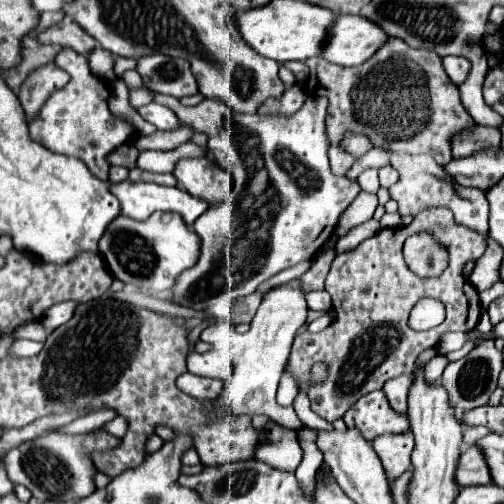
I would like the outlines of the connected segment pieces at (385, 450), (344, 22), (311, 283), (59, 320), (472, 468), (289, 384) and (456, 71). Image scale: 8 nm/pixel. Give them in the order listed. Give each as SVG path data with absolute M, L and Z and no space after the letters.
M411 431L397 435L379 435L373 441L373 447L387 471L389 481L411 469L411 451L415 447Z
M339 15L329 31L329 39L321 57L343 67L361 65L371 55L375 55L375 49L379 49L383 41L387 41L387 35L383 29L379 29L379 25L363 21L363 17Z
M333 247L327 249L327 251L323 251L321 257L313 263L313 267L299 277L299 283L301 283L301 289L303 289L305 295L311 293L311 291L321 291L321 289L325 289L325 279L327 279L329 267L331 267L335 256L336 251Z
M63 301L63 303L55 303L51 309L47 309L47 313L43 315L41 323L45 325L45 329L51 333L53 329L57 329L59 325L67 323L73 317L77 303L75 301Z
M473 445L473 447L469 447L461 453L457 483L461 487L493 483L491 481L491 471L487 469L487 463L483 461L483 451L479 449L479 445Z
M287 371L283 373L281 377L281 383L279 383L279 391L277 391L277 403L279 405L293 405L295 397L297 397L297 387L295 387L295 381L287 375Z
M459 55L443 57L443 67L445 67L447 75L451 77L451 81L455 85L461 85L467 79L469 71L471 71L471 63L465 57L459 57Z

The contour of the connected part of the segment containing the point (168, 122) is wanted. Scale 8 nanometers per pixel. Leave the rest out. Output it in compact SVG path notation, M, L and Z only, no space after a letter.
M159 103L143 105L143 107L137 109L137 113L139 113L145 121L153 123L157 129L175 129L175 127L179 125L177 115L175 115L169 107L163 107L163 105L159 105Z

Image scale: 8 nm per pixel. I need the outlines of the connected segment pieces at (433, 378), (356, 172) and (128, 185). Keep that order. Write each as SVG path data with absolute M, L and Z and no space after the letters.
M437 355L437 357L433 357L427 365L425 365L425 371L423 371L423 377L429 381L429 385L435 385L435 383L439 383L439 379L441 379L441 373L443 373L443 369L447 367L447 359L443 357L443 355Z
M371 149L371 151L365 153L359 161L355 161L353 167L351 167L345 175L351 177L351 179L357 179L365 169L373 169L373 167L377 169L377 167L389 163L389 155L391 155L391 153L387 153L387 151L383 151L383 149Z
M121 181L111 185L111 191L121 203L121 215L137 221L145 221L155 211L173 211L179 213L187 225L193 225L193 221L207 209L203 199L189 195L179 187Z

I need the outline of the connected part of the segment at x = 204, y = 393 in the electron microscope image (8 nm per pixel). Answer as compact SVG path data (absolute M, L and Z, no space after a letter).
M183 373L177 379L177 385L183 393L187 393L193 399L201 401L215 401L223 393L223 381L219 379L209 379L209 377L199 377L191 373Z

